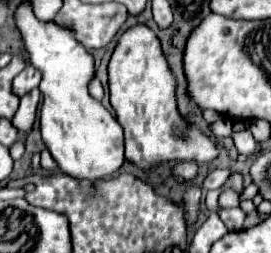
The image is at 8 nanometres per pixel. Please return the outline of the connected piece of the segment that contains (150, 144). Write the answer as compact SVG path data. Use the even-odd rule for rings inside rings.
M132 25L120 35L110 57L108 77L110 103L116 111L118 123L124 129L128 161L140 167L150 167L152 163L172 159L208 163L218 155L216 137L212 133L204 133L186 125L178 115L174 97L174 75L168 69L156 33L148 25Z

